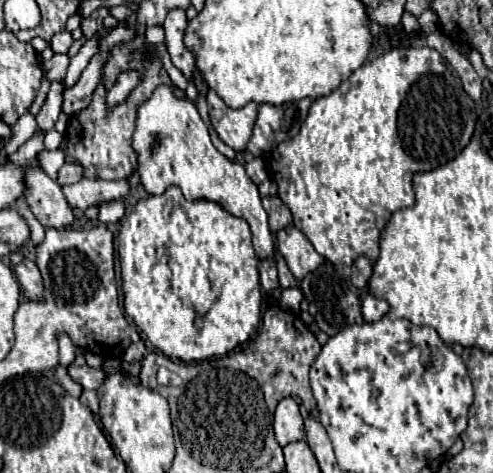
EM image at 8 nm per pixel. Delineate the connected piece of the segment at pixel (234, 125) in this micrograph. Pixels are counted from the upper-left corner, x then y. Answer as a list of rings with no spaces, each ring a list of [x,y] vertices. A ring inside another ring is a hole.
[[[212,89],[206,93],[206,103],[210,111],[210,121],[218,137],[232,147],[234,151],[244,151],[246,141],[250,139],[258,105],[248,103],[240,109],[230,109]]]

